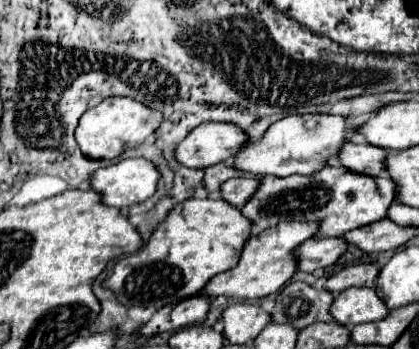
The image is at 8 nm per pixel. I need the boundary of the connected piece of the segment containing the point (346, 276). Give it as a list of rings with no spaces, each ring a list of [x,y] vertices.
[[[355,263],[355,265],[347,265],[345,269],[341,269],[339,273],[335,273],[333,277],[327,279],[325,289],[339,293],[345,291],[347,287],[373,287],[377,277],[379,277],[381,267],[377,263]]]

